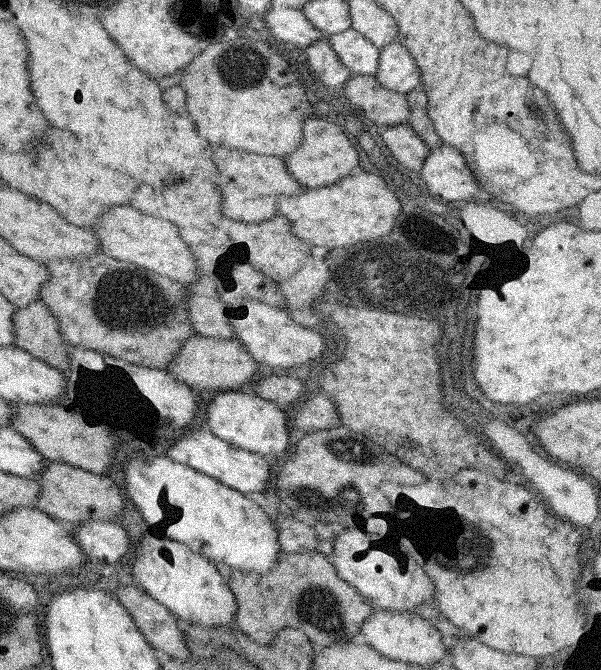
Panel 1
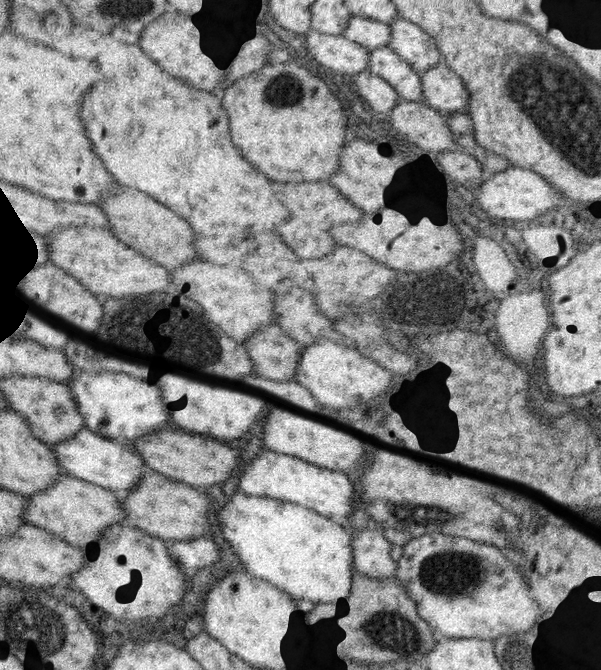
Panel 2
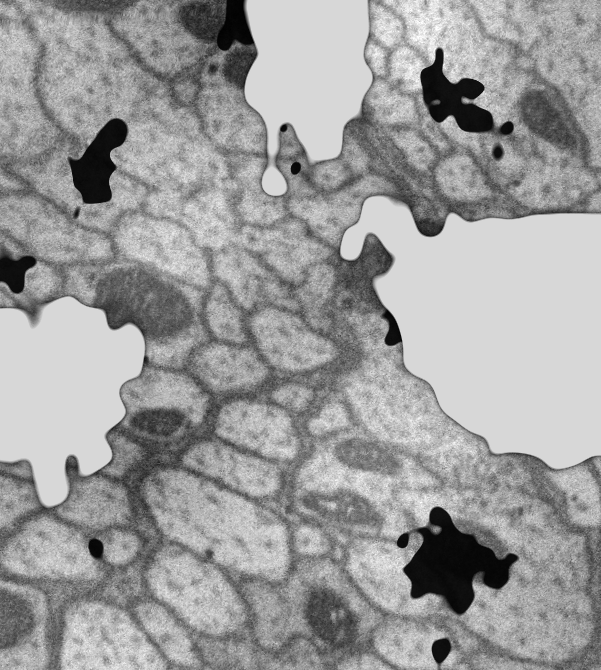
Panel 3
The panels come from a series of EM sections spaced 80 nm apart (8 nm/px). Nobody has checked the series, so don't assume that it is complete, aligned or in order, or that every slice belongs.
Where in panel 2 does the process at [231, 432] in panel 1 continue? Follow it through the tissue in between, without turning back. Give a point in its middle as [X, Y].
[319, 439]

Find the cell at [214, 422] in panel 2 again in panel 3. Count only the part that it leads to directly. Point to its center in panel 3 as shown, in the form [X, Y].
[155, 405]

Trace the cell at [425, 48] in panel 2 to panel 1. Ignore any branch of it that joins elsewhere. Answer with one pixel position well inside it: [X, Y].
[366, 17]

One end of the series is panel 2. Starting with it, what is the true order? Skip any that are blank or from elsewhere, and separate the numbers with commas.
2, 3, 1

